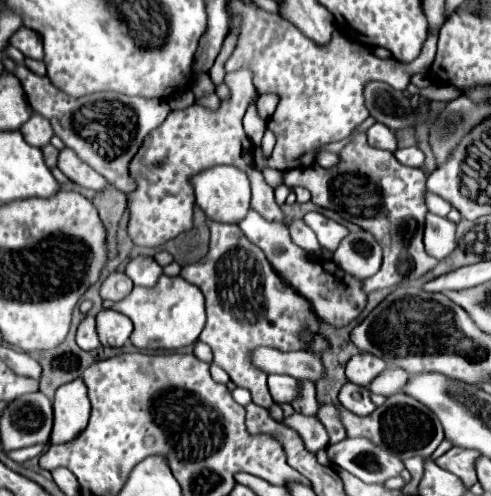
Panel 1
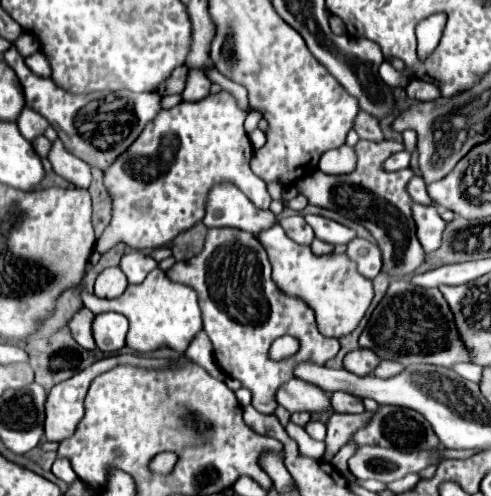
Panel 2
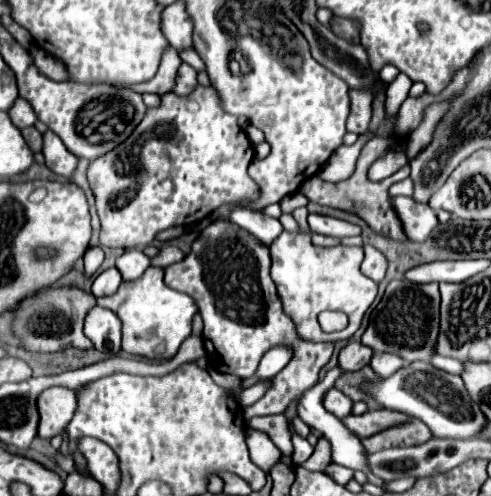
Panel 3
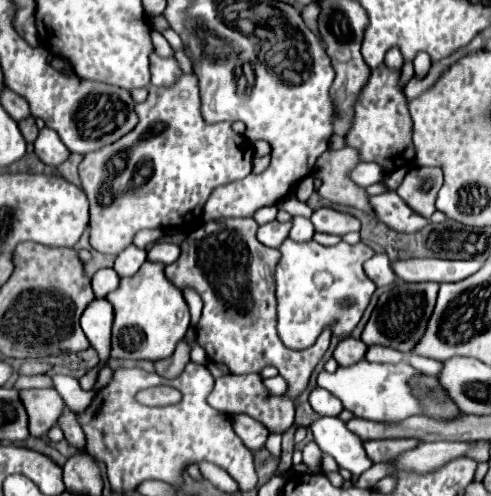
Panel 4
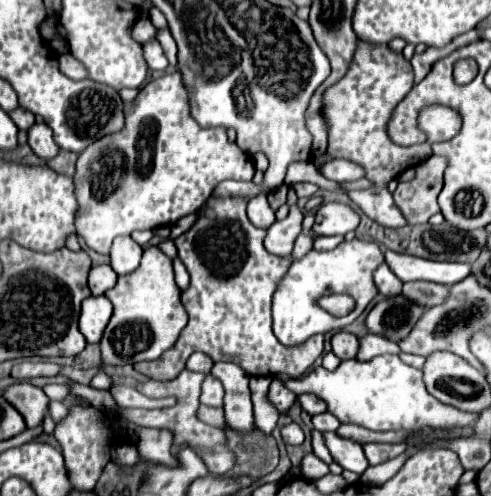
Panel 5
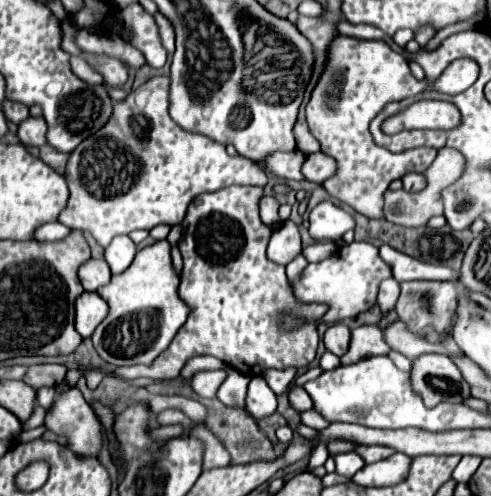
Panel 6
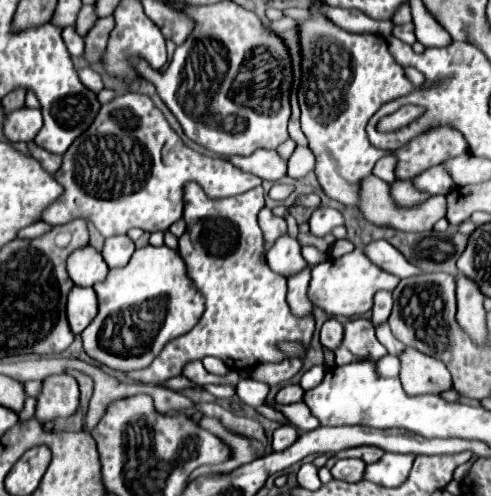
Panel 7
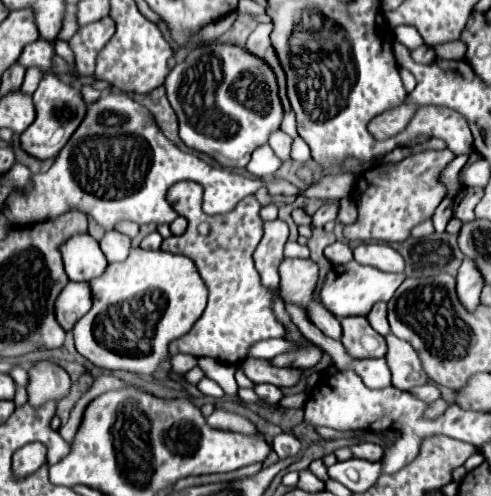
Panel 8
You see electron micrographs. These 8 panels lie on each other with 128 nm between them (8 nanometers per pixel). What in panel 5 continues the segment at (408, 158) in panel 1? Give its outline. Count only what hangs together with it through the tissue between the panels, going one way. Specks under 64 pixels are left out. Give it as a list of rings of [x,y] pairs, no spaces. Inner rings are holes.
[[[332,160],[330,164],[324,164],[322,174],[336,182],[354,182],[364,178],[364,168],[350,160]]]

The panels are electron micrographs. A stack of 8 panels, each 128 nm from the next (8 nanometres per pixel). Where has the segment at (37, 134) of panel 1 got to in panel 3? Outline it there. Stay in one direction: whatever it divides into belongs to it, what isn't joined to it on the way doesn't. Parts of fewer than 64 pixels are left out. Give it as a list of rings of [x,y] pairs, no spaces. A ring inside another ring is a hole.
[[[24,98],[16,100],[16,108],[12,108],[12,112],[8,112],[8,114],[10,114],[14,126],[20,128],[20,130],[24,130],[28,126],[34,126],[34,122],[38,120],[34,110],[32,110],[32,106]]]

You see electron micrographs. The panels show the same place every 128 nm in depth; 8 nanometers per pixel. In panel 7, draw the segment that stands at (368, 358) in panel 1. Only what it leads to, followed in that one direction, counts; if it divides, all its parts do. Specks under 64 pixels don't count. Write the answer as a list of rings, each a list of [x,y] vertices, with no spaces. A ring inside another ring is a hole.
[[[330,318],[324,322],[324,326],[320,330],[320,344],[328,350],[336,350],[342,342],[342,334],[344,334],[344,326],[338,320]]]

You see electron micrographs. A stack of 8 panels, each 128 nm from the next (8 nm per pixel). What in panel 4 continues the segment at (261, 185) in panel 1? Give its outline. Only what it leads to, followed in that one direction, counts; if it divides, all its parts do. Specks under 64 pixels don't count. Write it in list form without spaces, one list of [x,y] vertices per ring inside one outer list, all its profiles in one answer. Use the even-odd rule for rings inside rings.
[[[184,74],[180,84],[174,84],[172,88],[150,86],[148,92],[146,102],[136,106],[140,118],[138,126],[116,144],[90,152],[80,162],[80,180],[90,202],[90,244],[104,254],[120,254],[132,244],[134,234],[140,230],[182,226],[186,220],[200,218],[212,190],[242,180],[252,172],[252,142],[246,136],[236,134],[230,122],[208,124],[202,118],[202,100],[194,74]]]

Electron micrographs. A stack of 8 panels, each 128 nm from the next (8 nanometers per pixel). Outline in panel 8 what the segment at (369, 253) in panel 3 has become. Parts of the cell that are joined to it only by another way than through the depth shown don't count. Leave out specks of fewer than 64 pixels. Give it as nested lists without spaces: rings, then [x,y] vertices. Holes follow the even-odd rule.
[[[376,302],[374,308],[370,310],[370,314],[368,314],[366,318],[368,318],[370,326],[372,326],[378,334],[382,334],[382,336],[390,334],[388,320],[386,320],[386,302]]]

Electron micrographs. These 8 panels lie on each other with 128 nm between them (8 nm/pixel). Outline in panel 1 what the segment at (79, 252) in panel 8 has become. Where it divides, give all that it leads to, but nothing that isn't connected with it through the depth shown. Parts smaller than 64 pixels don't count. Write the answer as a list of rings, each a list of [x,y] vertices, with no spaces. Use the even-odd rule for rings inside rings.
[[[112,272],[112,274],[102,282],[100,296],[102,296],[102,300],[120,302],[120,300],[124,300],[124,298],[132,292],[132,288],[134,288],[134,284],[132,284],[132,280],[130,280],[126,274]]]

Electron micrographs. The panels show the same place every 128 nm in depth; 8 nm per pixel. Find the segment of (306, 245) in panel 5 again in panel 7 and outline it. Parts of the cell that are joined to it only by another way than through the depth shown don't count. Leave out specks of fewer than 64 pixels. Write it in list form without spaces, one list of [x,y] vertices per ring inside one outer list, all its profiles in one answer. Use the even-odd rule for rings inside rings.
[[[310,266],[288,276],[288,304],[296,316],[312,312],[312,302],[306,298],[306,288],[310,282]]]

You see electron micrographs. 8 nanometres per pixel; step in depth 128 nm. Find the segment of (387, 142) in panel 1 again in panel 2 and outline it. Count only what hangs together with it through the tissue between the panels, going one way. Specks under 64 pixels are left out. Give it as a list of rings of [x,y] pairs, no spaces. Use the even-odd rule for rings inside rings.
[[[360,112],[360,116],[356,118],[356,124],[354,124],[354,130],[364,140],[372,140],[372,142],[384,140],[384,132],[382,132],[378,120],[372,120],[372,116],[368,116],[366,112]]]

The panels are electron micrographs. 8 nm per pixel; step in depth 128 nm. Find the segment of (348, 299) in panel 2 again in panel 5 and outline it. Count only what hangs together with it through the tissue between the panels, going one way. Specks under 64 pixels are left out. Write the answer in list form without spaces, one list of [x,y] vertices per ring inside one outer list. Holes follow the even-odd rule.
[[[354,238],[352,242],[344,240],[334,250],[320,252],[320,250],[312,248],[306,256],[298,258],[298,260],[294,258],[286,276],[280,280],[274,300],[272,300],[272,318],[274,318],[276,338],[284,346],[298,346],[298,344],[304,344],[314,334],[338,332],[338,330],[346,328],[348,324],[352,324],[364,312],[364,308],[370,304],[370,300],[378,294],[374,280],[372,280],[372,272],[382,262],[384,262],[384,254],[380,252],[378,244],[364,242],[358,238]],[[338,292],[350,292],[350,296],[354,296],[354,300],[356,300],[356,308],[342,318],[328,314],[318,304],[318,300],[322,296],[338,294]]]

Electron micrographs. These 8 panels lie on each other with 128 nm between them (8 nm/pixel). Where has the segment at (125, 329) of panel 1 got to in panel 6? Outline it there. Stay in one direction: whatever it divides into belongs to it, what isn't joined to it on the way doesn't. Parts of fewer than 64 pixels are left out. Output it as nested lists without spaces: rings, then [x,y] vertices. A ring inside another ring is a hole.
[[[84,292],[76,300],[76,330],[82,338],[90,338],[98,324],[108,316],[108,304],[98,292]]]

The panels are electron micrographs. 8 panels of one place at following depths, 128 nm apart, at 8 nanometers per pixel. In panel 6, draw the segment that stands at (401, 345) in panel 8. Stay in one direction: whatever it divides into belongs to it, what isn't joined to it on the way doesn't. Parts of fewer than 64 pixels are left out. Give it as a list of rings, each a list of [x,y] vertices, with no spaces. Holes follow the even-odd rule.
[[[424,354],[414,360],[412,384],[422,394],[428,408],[440,402],[462,404],[470,398],[470,384],[460,374],[458,366],[444,354]]]

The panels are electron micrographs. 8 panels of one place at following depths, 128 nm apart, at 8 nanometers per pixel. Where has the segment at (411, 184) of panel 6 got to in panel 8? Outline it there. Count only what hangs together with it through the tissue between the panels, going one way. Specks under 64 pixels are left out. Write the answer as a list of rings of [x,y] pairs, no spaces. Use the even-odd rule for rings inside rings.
[[[456,156],[446,168],[444,172],[440,174],[444,186],[446,186],[446,198],[456,198],[460,194],[460,184],[458,184],[458,174],[460,174],[460,168],[466,164],[466,156]]]

